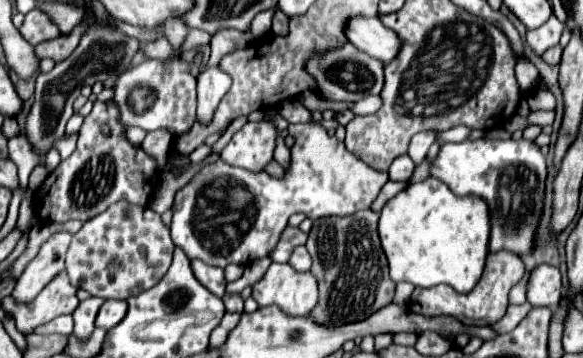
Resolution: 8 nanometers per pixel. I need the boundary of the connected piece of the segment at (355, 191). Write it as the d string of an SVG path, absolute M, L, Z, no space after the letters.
M298 123L290 125L288 133L296 137L292 147L290 171L282 179L270 177L266 171L250 173L240 167L232 167L224 161L206 165L186 187L176 193L174 199L174 217L172 217L172 243L180 247L188 259L202 259L208 265L226 267L230 263L248 265L256 259L268 257L276 247L280 233L284 231L288 217L294 213L304 213L308 219L320 219L330 215L350 215L354 211L368 209L378 197L382 185L388 181L388 171L378 171L360 161L350 153L342 141L330 137L320 123Z

